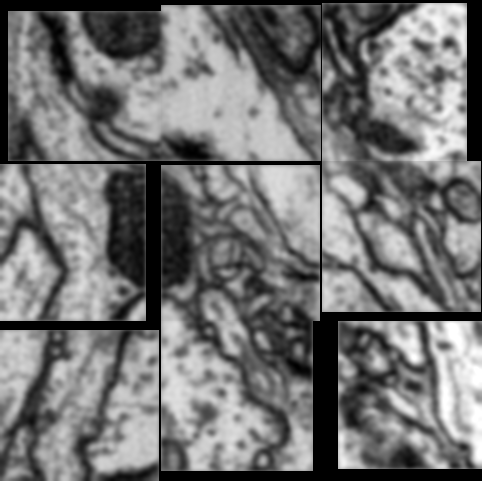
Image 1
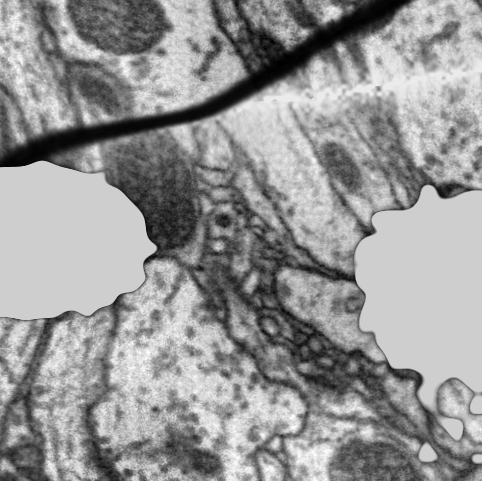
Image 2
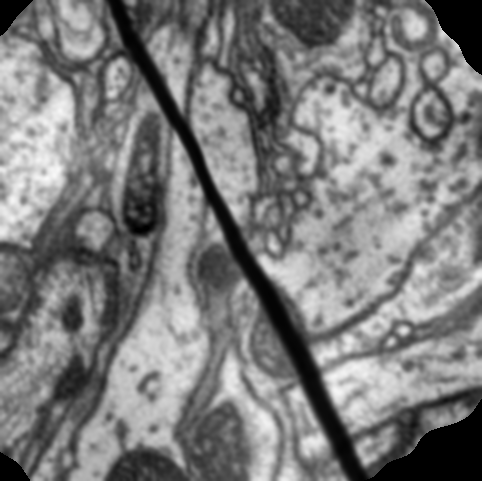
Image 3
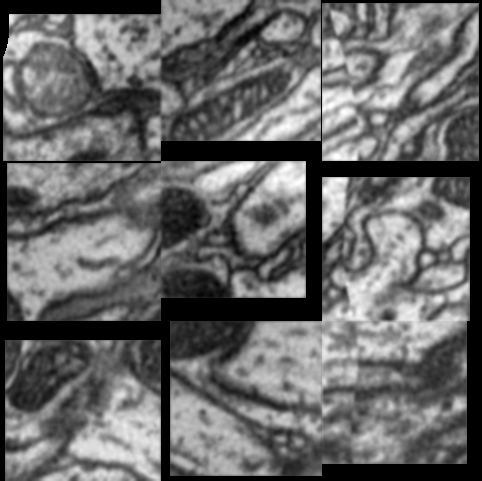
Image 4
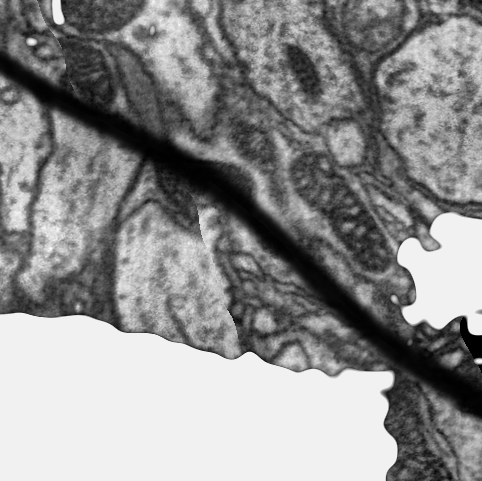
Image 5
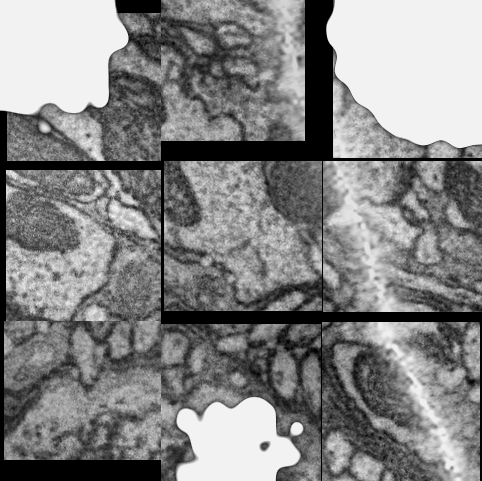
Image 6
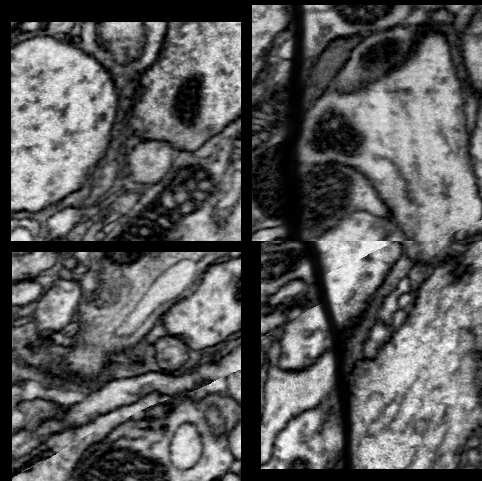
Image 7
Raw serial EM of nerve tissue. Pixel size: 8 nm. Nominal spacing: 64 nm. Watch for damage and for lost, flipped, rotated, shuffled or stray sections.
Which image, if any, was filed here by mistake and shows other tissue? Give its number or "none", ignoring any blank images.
6

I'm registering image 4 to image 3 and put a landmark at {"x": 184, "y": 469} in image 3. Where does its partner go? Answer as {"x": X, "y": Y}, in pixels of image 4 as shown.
{"x": 22, "y": 358}

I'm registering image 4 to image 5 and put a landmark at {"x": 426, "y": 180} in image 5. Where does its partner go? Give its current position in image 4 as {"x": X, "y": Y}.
{"x": 219, "y": 21}

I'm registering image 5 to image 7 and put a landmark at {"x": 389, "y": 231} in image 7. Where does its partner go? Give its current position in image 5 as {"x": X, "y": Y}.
{"x": 126, "y": 223}

